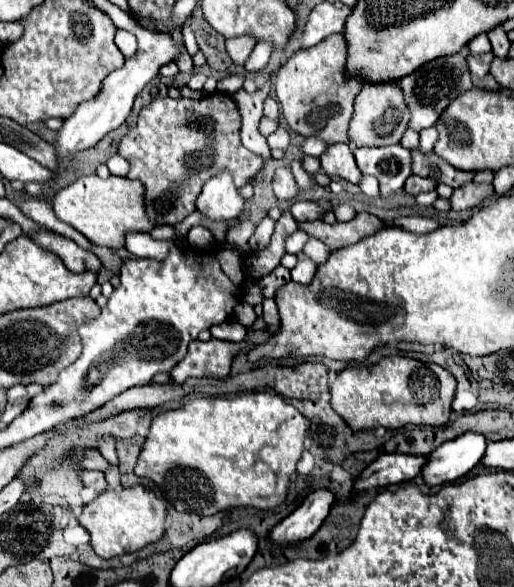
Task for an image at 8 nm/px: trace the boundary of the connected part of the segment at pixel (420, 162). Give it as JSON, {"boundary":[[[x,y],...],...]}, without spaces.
{"boundary":[[[412,151],[414,153],[414,175],[422,175],[422,177],[432,177],[432,179],[438,179],[438,183],[446,183],[450,187],[460,187],[464,185],[466,181],[474,179],[476,171],[460,171],[448,163],[444,163],[438,155],[422,155],[420,151]]]}

